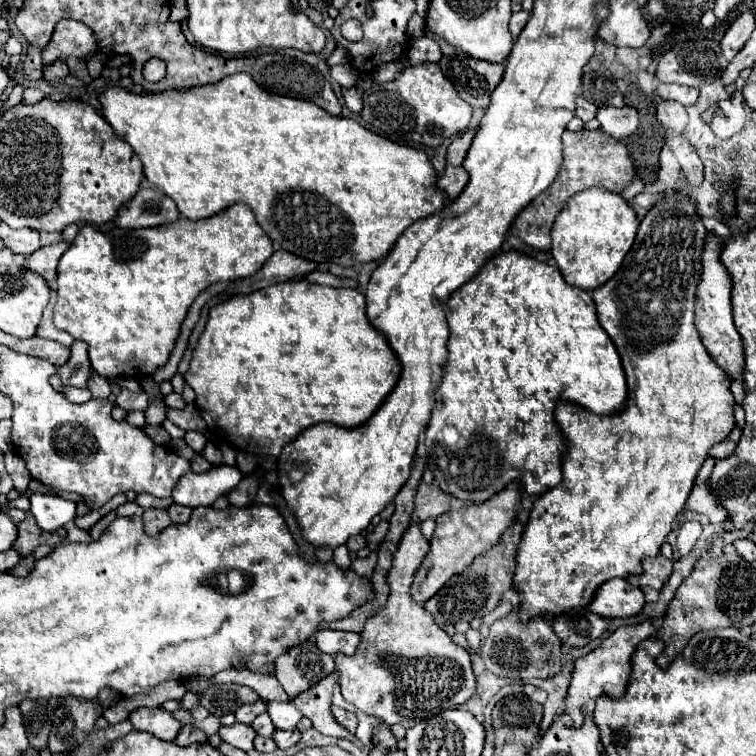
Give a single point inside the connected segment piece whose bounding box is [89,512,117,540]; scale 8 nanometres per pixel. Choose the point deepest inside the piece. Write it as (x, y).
(95, 532)

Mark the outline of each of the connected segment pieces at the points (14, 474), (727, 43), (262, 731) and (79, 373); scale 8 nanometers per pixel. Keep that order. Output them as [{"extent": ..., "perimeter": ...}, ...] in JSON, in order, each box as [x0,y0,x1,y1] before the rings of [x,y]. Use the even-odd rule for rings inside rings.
[{"extent":[5,452,31,496],"perimeter":[[[7,452],[5,454],[5,468],[7,468],[7,472],[9,472],[11,480],[13,480],[13,486],[19,492],[19,496],[27,496],[31,474],[25,468],[25,462],[21,460],[21,456],[17,456],[15,452]]]},{"extent":[721,12,755,60],"perimeter":[[[743,12],[737,20],[731,22],[725,36],[721,38],[721,50],[727,60],[731,60],[743,48],[743,44],[749,40],[749,36],[753,32],[753,24],[755,24],[755,16],[751,12]]]},{"extent":[253,712,275,738],"perimeter":[[[267,712],[259,714],[259,716],[253,720],[253,730],[255,730],[259,736],[265,736],[265,738],[269,738],[269,736],[273,734],[275,726],[273,726],[273,722],[269,720],[269,714],[267,714]]]},{"extent":[57,342,91,388],"perimeter":[[[79,342],[77,348],[71,348],[71,358],[67,360],[65,366],[57,368],[57,372],[65,386],[85,388],[85,384],[89,380],[89,372],[91,372],[91,364],[87,358],[87,346],[83,346]]]}]

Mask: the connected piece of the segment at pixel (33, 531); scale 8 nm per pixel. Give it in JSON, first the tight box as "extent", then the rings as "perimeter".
{"extent":[13,512,65,556],"perimeter":[[[27,512],[27,518],[17,526],[19,530],[19,536],[13,544],[13,548],[21,554],[21,556],[29,556],[33,554],[33,550],[41,544],[49,544],[49,546],[55,546],[55,544],[61,544],[63,538],[65,538],[65,532],[63,530],[57,530],[57,532],[43,532],[41,528],[37,528],[37,522],[33,520],[33,514]]]}

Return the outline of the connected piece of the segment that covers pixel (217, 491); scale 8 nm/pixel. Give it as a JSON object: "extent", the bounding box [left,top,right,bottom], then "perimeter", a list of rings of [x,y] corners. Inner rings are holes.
{"extent":[173,466,243,508],"perimeter":[[[213,466],[211,470],[203,474],[187,472],[173,490],[175,504],[199,508],[199,506],[211,506],[217,498],[229,494],[239,482],[243,474],[235,466]]]}

